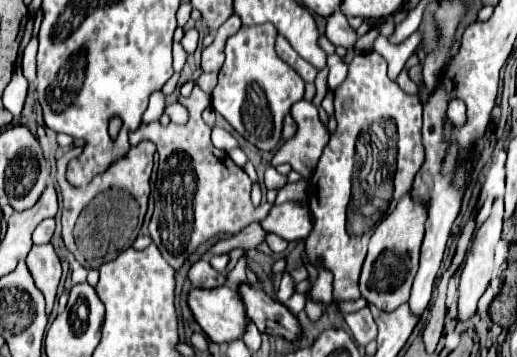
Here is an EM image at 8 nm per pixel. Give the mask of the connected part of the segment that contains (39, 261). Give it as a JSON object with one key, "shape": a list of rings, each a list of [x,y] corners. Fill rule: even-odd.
{"shape":[[[42,244],[42,246],[32,246],[26,264],[30,268],[30,274],[34,278],[34,282],[38,284],[38,288],[44,292],[46,296],[46,310],[52,310],[54,304],[54,296],[56,296],[56,288],[60,282],[60,274],[62,274],[62,266],[60,266],[60,258],[54,250],[52,244]]]}

